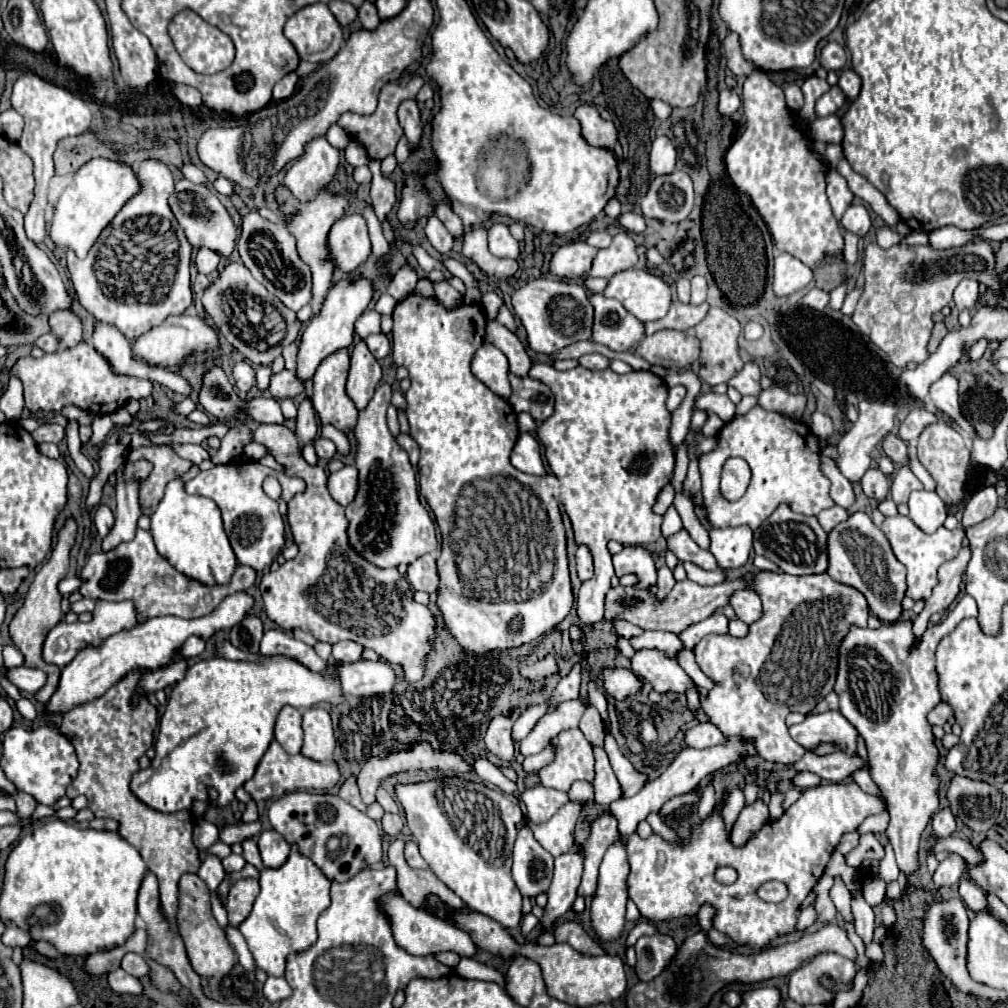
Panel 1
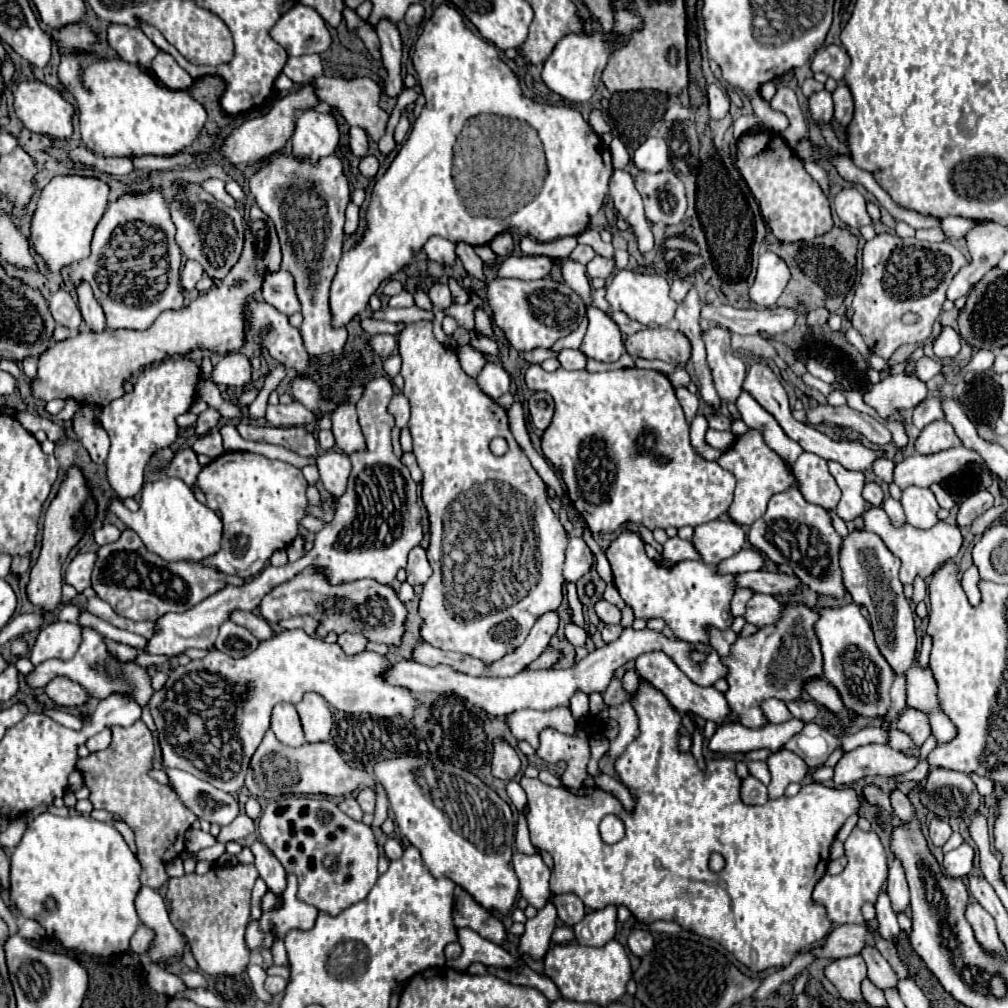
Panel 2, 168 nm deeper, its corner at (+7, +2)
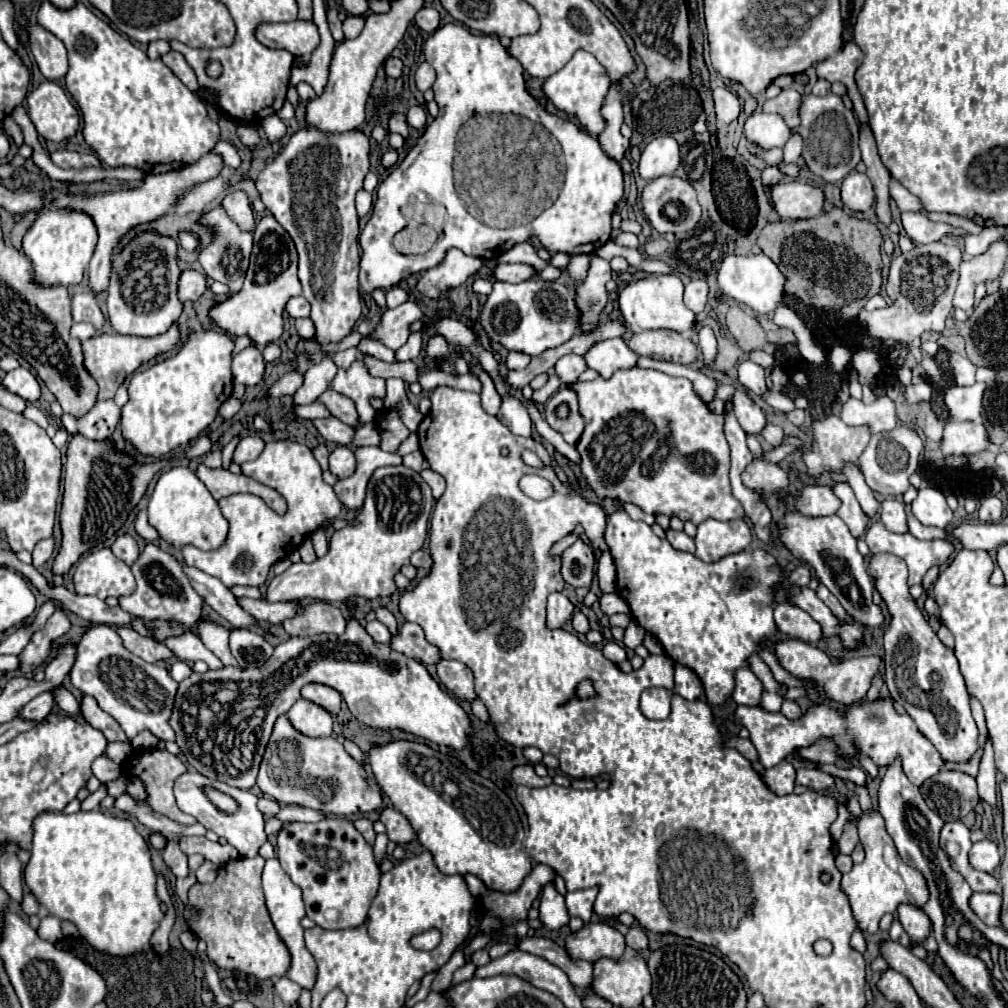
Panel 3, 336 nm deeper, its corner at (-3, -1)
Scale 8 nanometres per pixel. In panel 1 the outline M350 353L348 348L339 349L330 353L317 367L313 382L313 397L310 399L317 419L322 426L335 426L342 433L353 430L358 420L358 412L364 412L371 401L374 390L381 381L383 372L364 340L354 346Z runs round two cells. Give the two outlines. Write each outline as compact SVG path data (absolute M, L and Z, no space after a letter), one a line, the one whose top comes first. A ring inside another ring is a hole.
M364 340L354 346L350 353L350 370L346 382L346 396L354 403L358 412L364 412L371 401L374 390L381 381L383 372Z
M348 348L339 349L335 353L330 353L317 367L313 382L313 397L310 399L317 419L322 426L327 424L335 426L342 433L353 430L358 420L358 410L354 408L354 403L346 396L346 382L350 370L350 352Z

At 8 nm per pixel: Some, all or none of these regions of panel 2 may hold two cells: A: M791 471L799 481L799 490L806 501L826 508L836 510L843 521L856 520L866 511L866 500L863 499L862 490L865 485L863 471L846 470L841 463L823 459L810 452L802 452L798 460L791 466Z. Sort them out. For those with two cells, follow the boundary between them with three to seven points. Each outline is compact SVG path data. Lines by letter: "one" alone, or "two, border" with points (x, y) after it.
A: two, border (827, 460), (828, 470), (841, 492), (841, 497), (834, 507), (835, 509)

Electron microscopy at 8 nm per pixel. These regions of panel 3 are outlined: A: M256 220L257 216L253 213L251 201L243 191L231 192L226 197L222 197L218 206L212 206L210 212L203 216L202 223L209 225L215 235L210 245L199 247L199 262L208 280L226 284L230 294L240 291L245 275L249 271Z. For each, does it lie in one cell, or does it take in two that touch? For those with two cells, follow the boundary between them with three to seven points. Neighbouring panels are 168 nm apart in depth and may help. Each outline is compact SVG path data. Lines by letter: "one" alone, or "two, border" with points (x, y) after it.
A: two, border (219, 204), (241, 229), (252, 233)

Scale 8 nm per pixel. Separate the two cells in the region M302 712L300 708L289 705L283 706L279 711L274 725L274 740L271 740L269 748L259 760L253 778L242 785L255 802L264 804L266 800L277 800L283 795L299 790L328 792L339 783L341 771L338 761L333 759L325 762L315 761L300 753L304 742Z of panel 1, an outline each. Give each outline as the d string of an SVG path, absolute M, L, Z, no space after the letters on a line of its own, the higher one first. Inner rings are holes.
M285 705L279 711L274 725L274 740L291 755L299 754L303 748L302 712L300 708Z
M271 740L269 748L257 764L253 778L245 782L242 787L247 790L247 793L251 794L255 802L260 804L264 804L269 799L277 800L283 795L299 790L328 792L340 781L341 771L337 762L333 759L325 762L315 761L312 758L304 757L300 752L291 755L283 750L279 742Z

